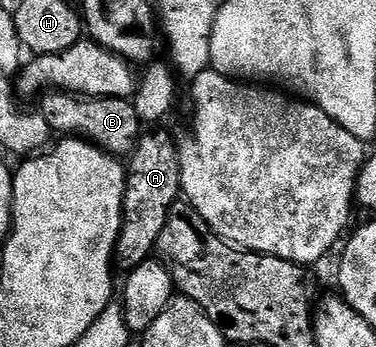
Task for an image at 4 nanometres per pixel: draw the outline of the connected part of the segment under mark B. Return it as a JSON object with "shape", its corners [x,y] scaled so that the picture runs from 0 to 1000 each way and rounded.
{"shape":[[[138,259],[114,268],[106,291],[106,323],[146,389],[223,398],[231,412],[306,450],[354,444],[383,375],[383,354],[362,334],[362,311],[343,282],[231,282],[213,271],[181,271],[170,259]]]}

